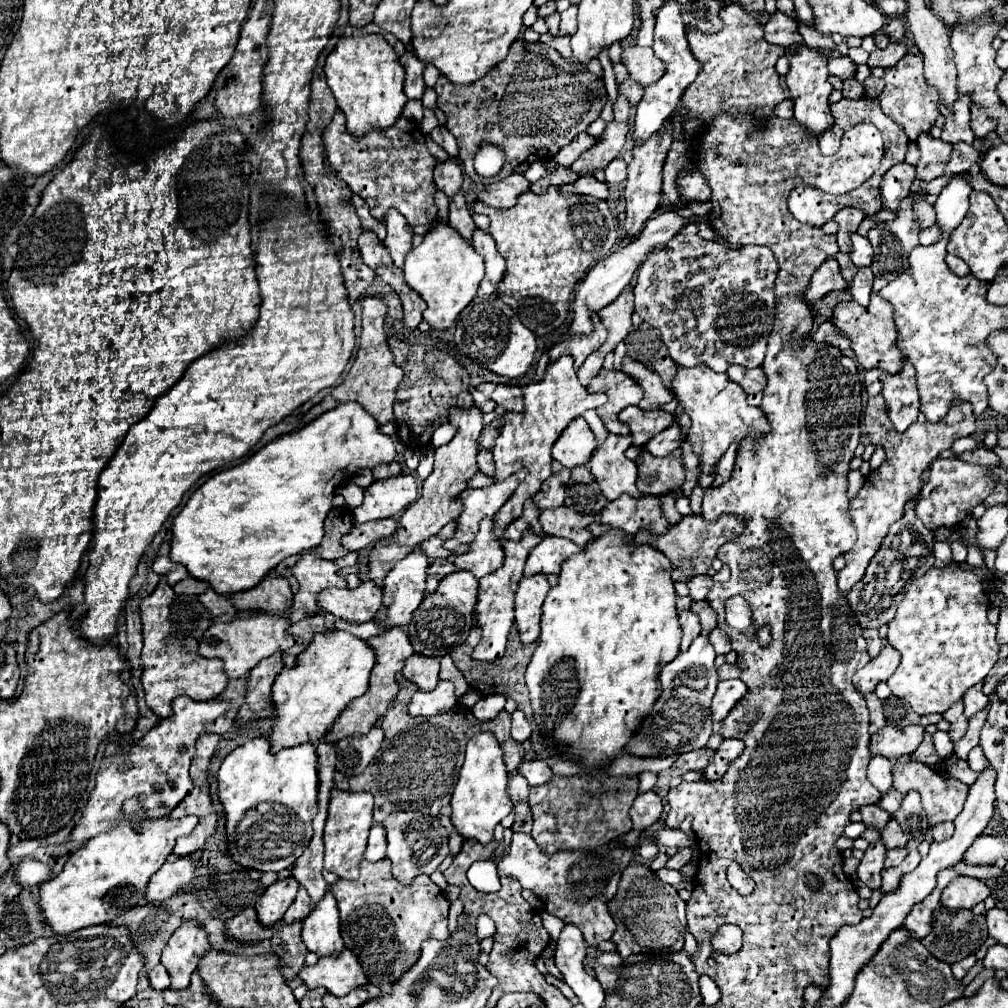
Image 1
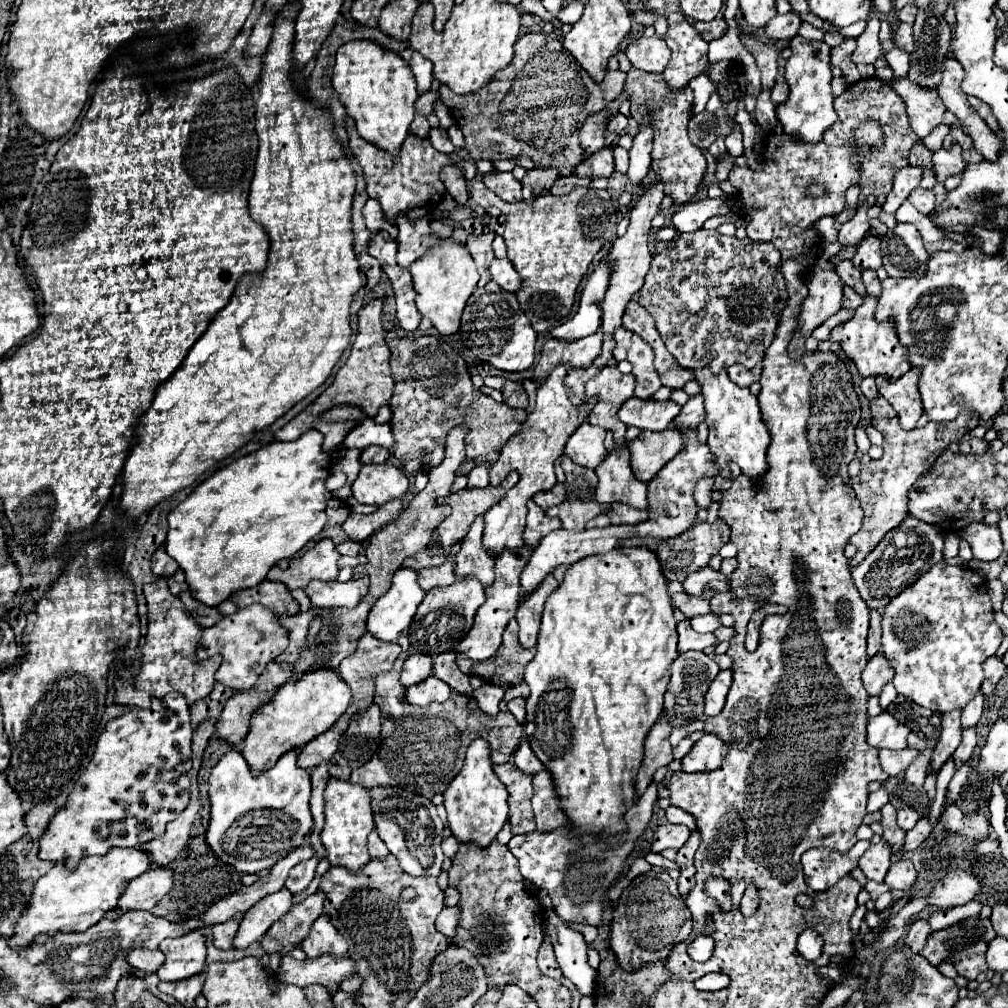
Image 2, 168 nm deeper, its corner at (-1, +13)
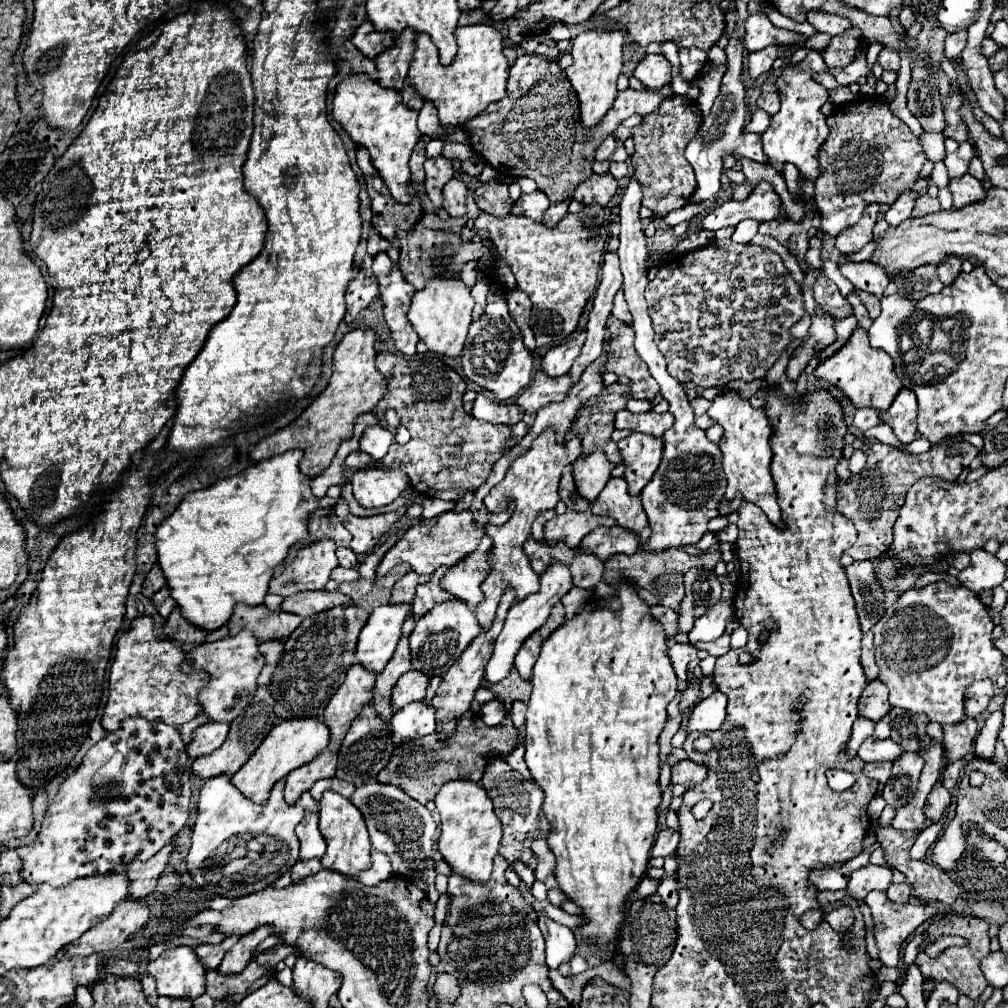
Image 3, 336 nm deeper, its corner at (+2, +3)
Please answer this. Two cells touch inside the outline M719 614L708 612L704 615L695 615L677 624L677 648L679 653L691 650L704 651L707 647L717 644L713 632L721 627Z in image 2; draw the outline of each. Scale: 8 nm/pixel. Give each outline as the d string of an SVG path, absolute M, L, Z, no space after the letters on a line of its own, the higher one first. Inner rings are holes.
M708 612L704 615L695 615L689 619L689 623L694 631L698 634L713 634L718 628L721 627L719 614Z
M689 619L677 624L677 648L679 653L691 650L704 651L707 647L717 644L716 636L711 634L698 634L692 629Z

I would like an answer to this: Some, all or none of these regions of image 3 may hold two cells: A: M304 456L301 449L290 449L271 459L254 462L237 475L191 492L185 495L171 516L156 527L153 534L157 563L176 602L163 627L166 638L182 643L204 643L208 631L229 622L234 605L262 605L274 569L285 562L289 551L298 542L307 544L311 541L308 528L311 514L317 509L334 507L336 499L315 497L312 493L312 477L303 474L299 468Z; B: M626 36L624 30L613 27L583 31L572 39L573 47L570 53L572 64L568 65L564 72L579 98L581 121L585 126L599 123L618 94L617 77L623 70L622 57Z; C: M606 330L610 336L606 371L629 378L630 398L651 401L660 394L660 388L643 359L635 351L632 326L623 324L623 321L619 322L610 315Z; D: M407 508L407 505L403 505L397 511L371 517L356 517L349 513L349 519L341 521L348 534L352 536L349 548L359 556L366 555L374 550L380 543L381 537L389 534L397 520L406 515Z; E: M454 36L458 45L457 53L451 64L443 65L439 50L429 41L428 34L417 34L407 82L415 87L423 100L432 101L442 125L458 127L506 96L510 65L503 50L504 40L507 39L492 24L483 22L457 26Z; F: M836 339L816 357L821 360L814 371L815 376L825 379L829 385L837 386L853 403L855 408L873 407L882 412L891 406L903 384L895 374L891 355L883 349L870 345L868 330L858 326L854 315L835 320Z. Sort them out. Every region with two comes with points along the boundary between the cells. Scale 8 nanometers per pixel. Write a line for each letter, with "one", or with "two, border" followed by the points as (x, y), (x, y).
A: two, border (176, 606), (189, 621), (207, 631)
B: one
C: one
D: one
E: one
F: two, border (858, 326), (844, 343), (822, 362)

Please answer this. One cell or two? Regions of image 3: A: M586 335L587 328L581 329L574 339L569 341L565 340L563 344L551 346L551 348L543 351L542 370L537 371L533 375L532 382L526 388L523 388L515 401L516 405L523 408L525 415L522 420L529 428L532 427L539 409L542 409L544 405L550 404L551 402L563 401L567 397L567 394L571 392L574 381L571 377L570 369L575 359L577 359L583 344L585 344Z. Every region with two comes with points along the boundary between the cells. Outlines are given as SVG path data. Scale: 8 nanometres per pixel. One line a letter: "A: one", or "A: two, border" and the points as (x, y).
A: two, border (541, 370), (546, 371), (551, 376), (558, 376), (569, 372)

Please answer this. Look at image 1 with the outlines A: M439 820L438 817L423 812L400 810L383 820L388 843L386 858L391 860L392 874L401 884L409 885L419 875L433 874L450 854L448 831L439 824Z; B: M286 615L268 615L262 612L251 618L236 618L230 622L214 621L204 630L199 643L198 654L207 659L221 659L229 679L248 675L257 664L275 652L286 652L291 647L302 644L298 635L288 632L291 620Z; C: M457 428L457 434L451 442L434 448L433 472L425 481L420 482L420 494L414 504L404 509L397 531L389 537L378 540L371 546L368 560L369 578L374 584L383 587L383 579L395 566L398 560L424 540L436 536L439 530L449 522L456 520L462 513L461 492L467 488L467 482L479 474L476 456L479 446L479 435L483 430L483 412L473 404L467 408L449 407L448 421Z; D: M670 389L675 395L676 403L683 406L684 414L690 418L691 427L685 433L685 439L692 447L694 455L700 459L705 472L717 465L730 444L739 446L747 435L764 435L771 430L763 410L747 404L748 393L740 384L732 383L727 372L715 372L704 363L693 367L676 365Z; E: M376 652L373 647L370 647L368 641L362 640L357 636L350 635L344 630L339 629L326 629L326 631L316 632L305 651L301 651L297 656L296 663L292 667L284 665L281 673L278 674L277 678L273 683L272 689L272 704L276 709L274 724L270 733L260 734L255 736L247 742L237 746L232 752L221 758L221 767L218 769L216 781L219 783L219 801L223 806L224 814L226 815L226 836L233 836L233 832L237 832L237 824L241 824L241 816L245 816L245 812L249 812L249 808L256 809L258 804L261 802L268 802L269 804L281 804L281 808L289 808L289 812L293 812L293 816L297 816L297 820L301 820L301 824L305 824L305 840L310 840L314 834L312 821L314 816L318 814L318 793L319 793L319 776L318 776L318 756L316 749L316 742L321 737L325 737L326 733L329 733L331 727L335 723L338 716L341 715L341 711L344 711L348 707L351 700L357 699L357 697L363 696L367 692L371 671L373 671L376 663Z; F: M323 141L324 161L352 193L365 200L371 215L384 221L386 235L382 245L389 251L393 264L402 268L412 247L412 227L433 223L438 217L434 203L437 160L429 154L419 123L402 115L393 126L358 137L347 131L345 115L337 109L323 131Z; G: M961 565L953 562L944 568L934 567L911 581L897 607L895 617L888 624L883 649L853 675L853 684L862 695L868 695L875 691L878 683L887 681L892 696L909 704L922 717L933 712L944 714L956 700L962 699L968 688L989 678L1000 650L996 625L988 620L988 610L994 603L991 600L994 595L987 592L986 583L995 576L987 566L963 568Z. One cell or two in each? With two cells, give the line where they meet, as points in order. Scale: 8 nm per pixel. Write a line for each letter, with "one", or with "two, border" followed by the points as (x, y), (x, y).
A: one
B: one
C: one
D: one
E: two, border (268, 733), (270, 747), (274, 751), (282, 747), (306, 742), (315, 745)
F: two, border (384, 220), (384, 214), (393, 207), (411, 227)
G: two, border (885, 642), (888, 642), (900, 654), (899, 662), (892, 674), (885, 680)

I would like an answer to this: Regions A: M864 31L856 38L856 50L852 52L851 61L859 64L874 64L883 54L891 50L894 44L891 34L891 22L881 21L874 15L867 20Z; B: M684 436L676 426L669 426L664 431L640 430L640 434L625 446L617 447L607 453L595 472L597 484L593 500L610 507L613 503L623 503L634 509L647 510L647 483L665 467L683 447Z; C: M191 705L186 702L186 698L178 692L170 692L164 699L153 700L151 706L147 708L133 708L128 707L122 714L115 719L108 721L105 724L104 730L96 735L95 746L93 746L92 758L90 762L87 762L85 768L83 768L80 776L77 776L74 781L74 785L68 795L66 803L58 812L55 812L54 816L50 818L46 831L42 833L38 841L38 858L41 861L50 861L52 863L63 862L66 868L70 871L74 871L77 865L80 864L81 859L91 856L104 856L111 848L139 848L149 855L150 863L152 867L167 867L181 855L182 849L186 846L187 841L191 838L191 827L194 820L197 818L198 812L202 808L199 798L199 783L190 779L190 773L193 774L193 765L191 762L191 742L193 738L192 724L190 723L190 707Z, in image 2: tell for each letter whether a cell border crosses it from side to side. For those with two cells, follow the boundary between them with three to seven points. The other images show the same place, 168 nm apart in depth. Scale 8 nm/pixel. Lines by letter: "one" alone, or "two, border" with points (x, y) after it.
A: two, border (881, 21), (878, 41), (879, 47), (883, 51)
B: two, border (626, 445), (630, 468), (633, 474), (646, 484)
C: two, border (194, 782), (190, 786), (187, 805), (165, 827), (162, 836), (141, 843), (139, 847)

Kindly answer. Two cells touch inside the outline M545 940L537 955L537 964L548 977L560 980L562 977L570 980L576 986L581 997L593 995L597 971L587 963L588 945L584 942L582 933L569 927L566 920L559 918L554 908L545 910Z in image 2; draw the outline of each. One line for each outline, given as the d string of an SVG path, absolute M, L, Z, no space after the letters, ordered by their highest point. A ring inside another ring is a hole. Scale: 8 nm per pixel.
M554 908L545 910L545 938L552 944L563 977L576 986L581 997L593 995L597 971L587 963L588 945L582 933L569 927Z
M546 939L542 942L538 952L537 964L542 974L546 974L548 977L556 980L560 980L563 977L552 944Z

